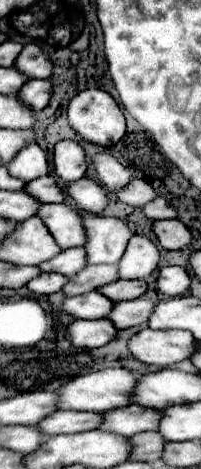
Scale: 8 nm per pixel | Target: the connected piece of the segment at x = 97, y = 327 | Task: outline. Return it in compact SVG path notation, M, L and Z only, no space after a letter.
M75 319L67 329L69 341L81 349L103 347L109 341L113 341L117 333L119 333L119 329L113 327L113 323L109 323L109 319L97 319L97 321Z

